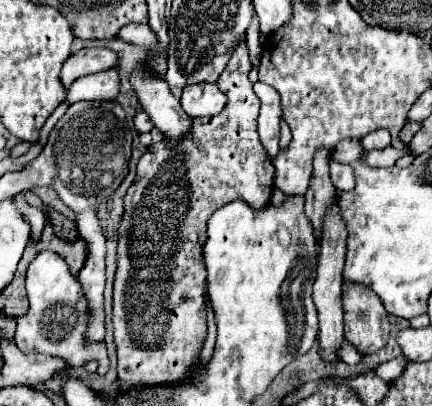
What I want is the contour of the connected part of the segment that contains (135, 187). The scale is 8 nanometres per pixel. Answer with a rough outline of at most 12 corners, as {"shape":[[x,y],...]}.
{"shape":[[246,43],[228,97],[124,195],[114,343],[124,387],[176,383],[206,341],[206,221],[264,209]]}

